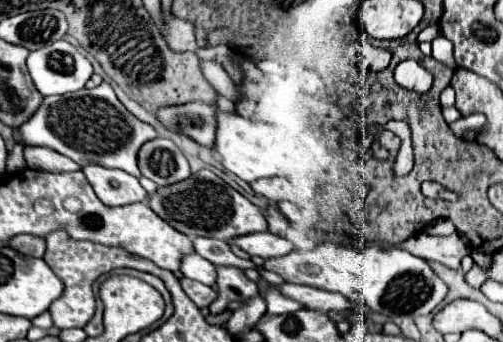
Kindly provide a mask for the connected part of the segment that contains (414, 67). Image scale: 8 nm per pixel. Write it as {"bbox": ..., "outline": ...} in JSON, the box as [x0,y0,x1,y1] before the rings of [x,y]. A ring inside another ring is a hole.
{"bbox":[393,60,433,94],"outline":[[[403,60],[395,66],[395,72],[393,72],[393,78],[395,82],[405,88],[405,90],[413,90],[413,92],[424,94],[431,88],[433,84],[433,78],[431,74],[415,60]]]}

